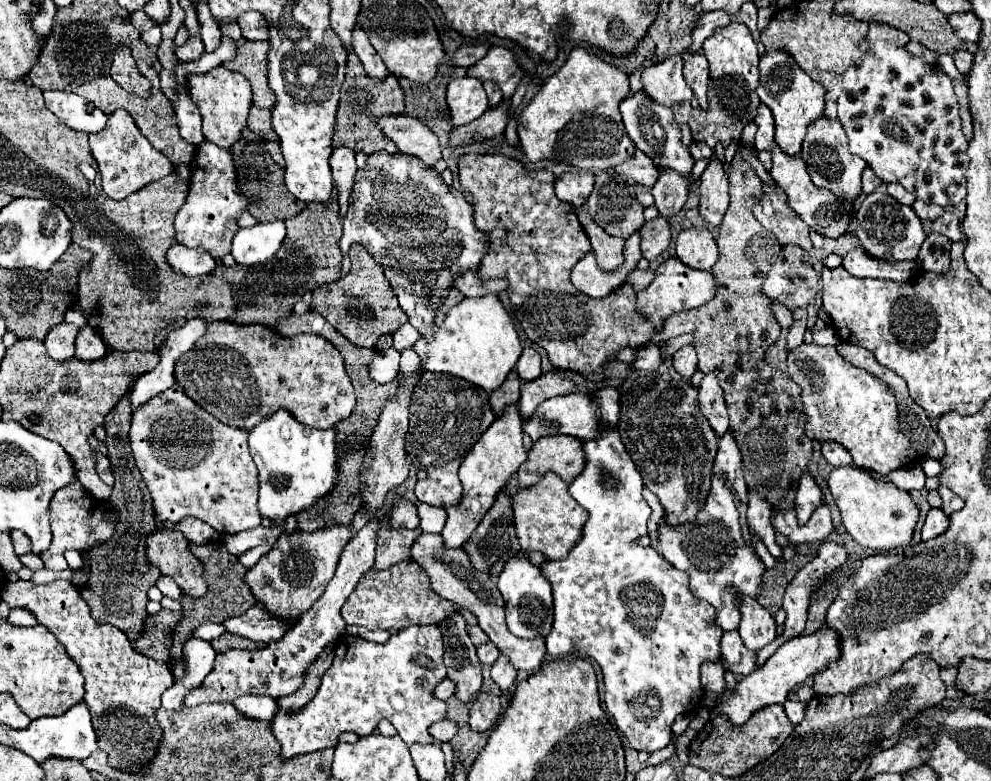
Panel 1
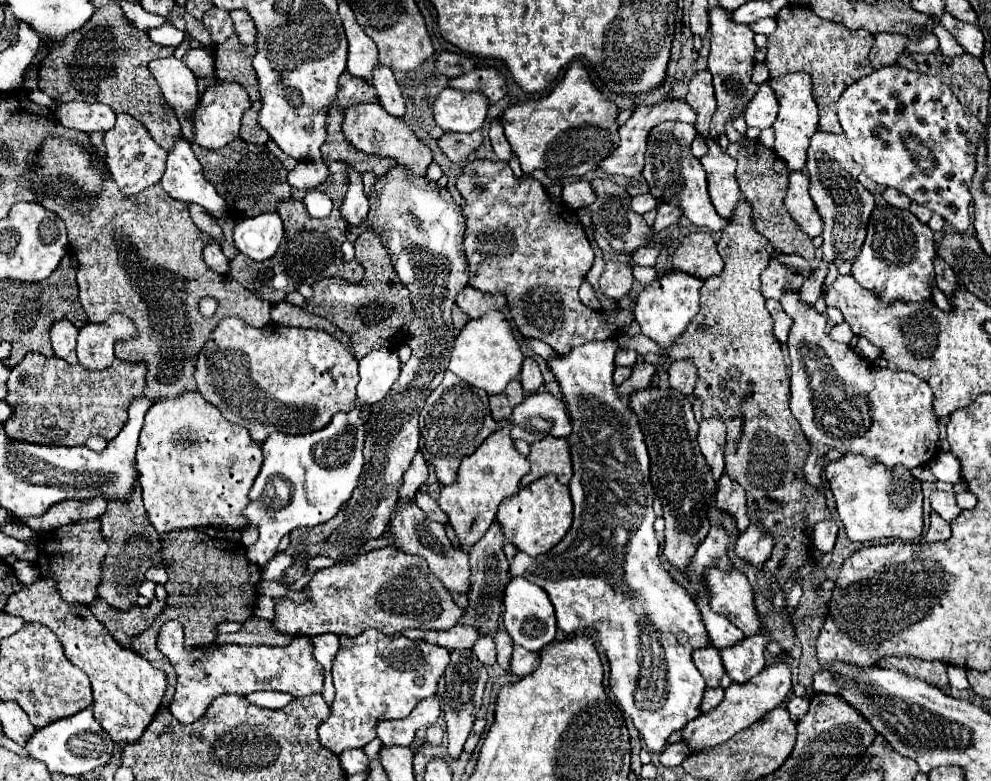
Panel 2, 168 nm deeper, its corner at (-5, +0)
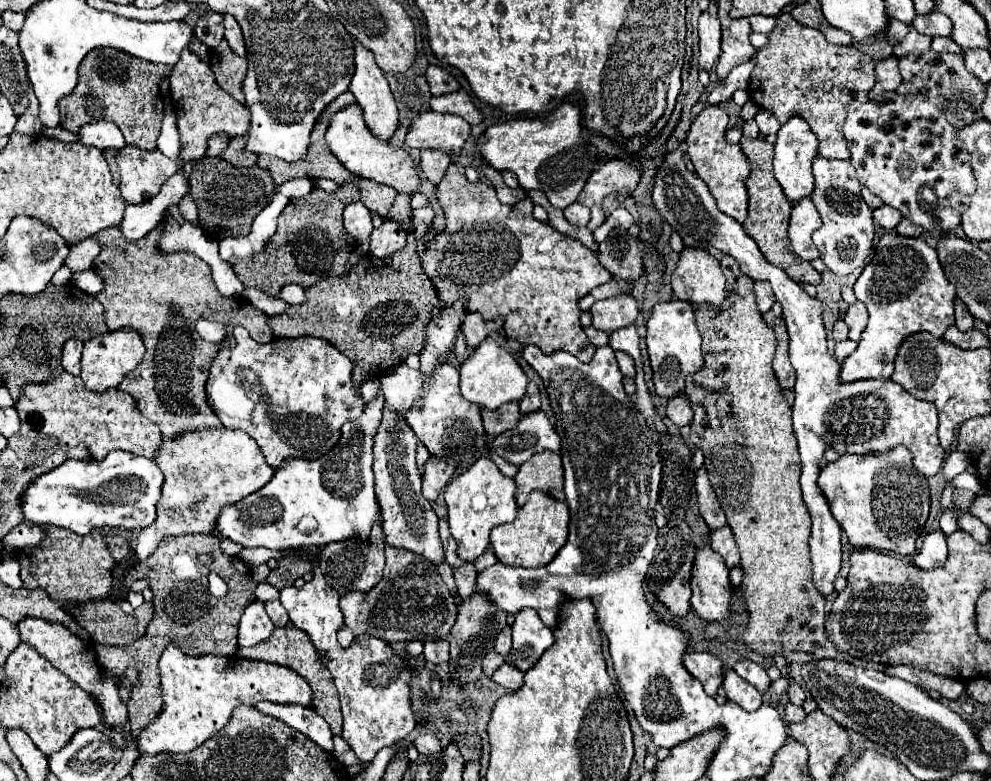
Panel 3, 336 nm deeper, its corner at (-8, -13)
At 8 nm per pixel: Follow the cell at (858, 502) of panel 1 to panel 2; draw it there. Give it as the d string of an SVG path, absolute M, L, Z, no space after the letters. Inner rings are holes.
M847 453L825 467L825 479L831 487L831 493L837 503L837 513L851 541L865 543L885 537L913 541L921 535L923 531L921 481L917 481L907 467L897 465L893 471L887 471L887 467L875 459Z

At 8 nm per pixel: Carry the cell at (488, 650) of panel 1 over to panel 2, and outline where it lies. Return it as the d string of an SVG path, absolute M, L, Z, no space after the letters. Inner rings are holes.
M491 637L485 639L477 639L473 645L473 653L477 655L477 659L483 665L493 665L495 663L495 643Z

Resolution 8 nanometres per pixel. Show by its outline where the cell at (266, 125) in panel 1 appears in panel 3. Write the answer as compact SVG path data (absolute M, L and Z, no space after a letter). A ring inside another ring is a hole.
M246 134L238 136L238 138L232 138L228 148L222 152L222 158L226 162L230 162L232 166L252 166L256 164L256 154L250 154L246 150Z

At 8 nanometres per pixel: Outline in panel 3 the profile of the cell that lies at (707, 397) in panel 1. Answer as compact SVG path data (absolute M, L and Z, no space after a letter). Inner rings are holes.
M704 466L696 472L696 494L698 494L700 514L702 514L704 522L710 526L710 530L726 526L724 510L722 510L722 506L720 506L716 494L714 494L714 488L710 486L710 480L708 480Z

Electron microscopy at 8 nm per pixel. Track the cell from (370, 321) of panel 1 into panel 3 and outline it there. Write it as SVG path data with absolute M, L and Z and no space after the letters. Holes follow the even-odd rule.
M404 246L384 258L362 256L348 278L326 278L314 284L306 290L302 304L290 306L280 316L270 316L270 326L274 336L280 338L318 336L328 340L352 360L354 384L360 386L422 350L424 326L430 322L434 296L436 292L422 272L416 246Z

